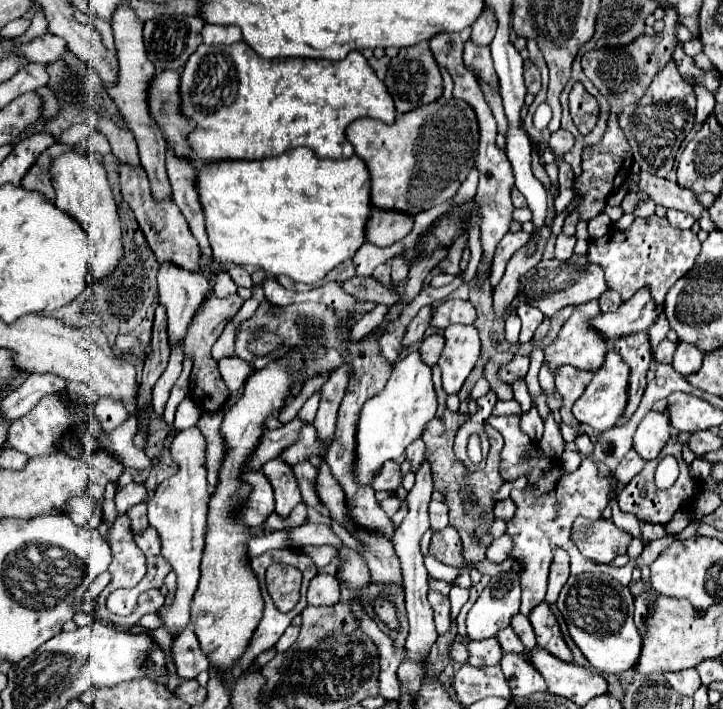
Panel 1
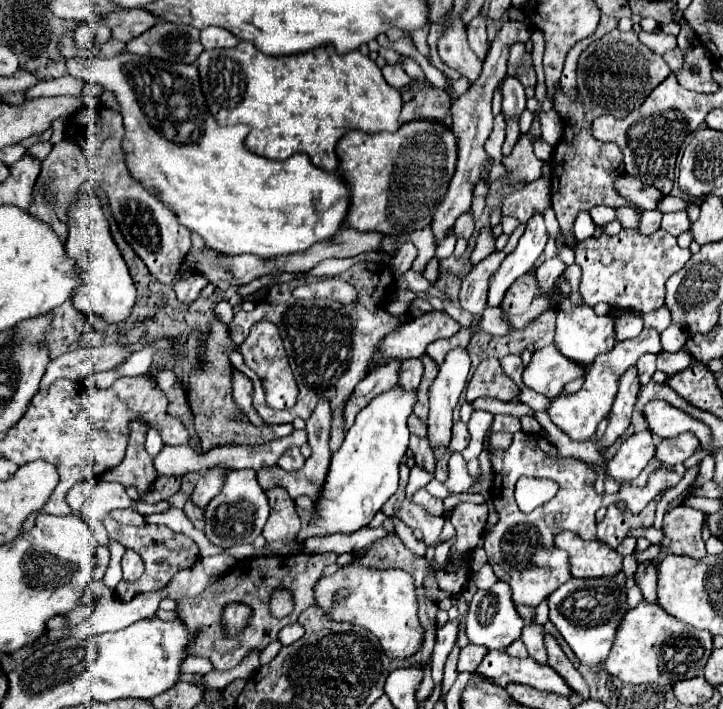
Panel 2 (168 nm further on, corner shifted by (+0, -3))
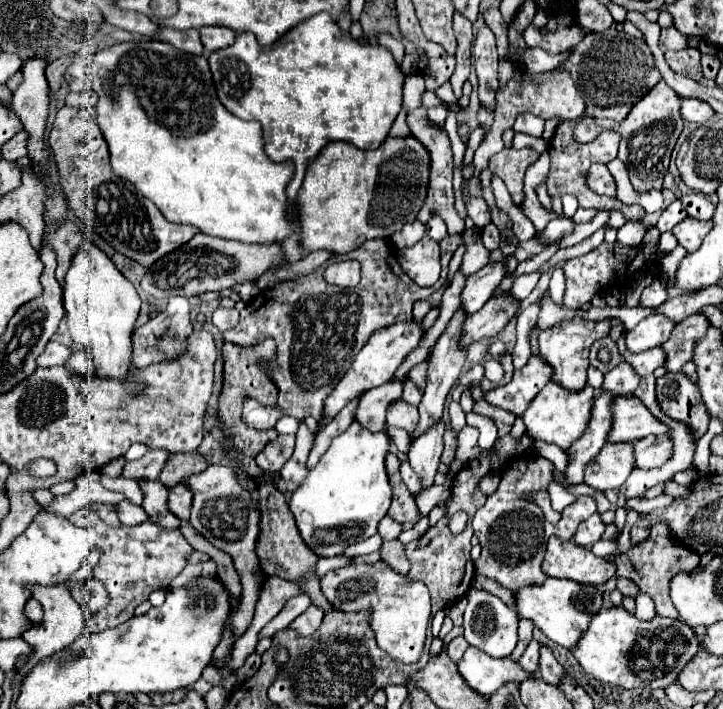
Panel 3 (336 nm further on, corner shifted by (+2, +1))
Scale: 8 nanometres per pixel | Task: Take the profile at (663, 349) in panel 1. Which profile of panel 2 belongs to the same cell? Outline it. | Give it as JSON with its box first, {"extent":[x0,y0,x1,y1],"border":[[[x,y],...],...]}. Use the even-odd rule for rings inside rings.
{"extent":[634,356,656,386],"border":[[[642,356],[634,368],[638,370],[638,380],[640,380],[640,386],[646,386],[652,378],[652,374],[656,372],[656,356]]]}

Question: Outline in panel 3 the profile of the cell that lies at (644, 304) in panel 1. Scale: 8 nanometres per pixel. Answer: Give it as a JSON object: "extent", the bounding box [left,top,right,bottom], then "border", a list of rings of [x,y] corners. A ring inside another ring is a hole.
{"extent":[538,316,610,390],"border":[[[580,316],[576,318],[566,318],[558,324],[554,324],[548,330],[542,330],[538,336],[538,344],[540,344],[540,356],[554,368],[554,376],[552,380],[556,380],[558,384],[562,384],[568,390],[580,390],[586,384],[586,368],[588,368],[588,354],[590,354],[590,346],[608,336],[610,332],[610,322],[608,320],[600,320],[600,322],[592,322],[592,320],[584,320]]]}

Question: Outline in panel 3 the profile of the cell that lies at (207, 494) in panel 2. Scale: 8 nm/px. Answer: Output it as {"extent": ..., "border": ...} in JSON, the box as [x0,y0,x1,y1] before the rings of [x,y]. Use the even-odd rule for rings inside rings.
{"extent":[168,484,192,520],"border":[[[178,484],[178,486],[174,486],[170,490],[168,508],[180,520],[188,520],[188,516],[190,516],[190,504],[192,504],[192,492],[190,492],[190,488],[186,488],[186,484]]]}

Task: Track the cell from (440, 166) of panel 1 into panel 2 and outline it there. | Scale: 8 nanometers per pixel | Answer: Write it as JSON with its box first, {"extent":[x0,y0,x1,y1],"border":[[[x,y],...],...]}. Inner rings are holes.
{"extent":[336,120,456,236],"border":[[[416,120],[412,124],[402,124],[400,130],[396,130],[394,134],[390,132],[364,134],[364,132],[352,130],[336,144],[336,156],[340,160],[338,172],[352,190],[350,208],[342,222],[342,228],[396,236],[396,234],[420,230],[432,222],[432,216],[440,206],[440,198],[448,190],[452,172],[456,168],[456,138],[452,130],[444,128],[442,124]]]}

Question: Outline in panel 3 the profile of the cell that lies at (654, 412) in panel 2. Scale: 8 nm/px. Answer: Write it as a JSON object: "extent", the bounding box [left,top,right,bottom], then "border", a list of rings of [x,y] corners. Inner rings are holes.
{"extent":[608,396,670,442],"border":[[[636,396],[614,400],[614,422],[612,432],[608,434],[610,442],[634,442],[644,436],[662,436],[670,434],[670,428],[662,424],[656,416],[650,416],[650,410]]]}

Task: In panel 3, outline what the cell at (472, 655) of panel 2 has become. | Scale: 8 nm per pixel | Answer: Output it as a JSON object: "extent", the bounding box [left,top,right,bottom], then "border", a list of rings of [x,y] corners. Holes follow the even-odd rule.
{"extent":[446,636,468,660],"border":[[[458,636],[458,638],[454,638],[450,644],[448,644],[448,648],[446,648],[446,652],[448,652],[448,656],[450,656],[450,660],[460,660],[462,656],[464,656],[464,652],[466,652],[466,648],[468,648],[468,644],[466,644],[466,640],[462,638],[462,636]]]}

